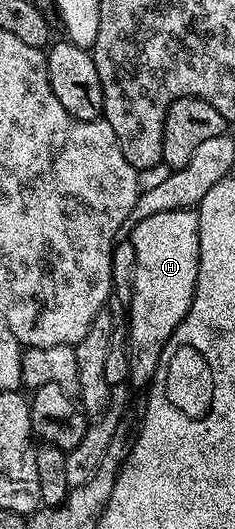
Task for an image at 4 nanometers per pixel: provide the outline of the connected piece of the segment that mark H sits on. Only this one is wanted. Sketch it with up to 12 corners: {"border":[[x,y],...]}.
{"border":[[199,214],[130,226],[127,376],[150,386],[193,303]]}

